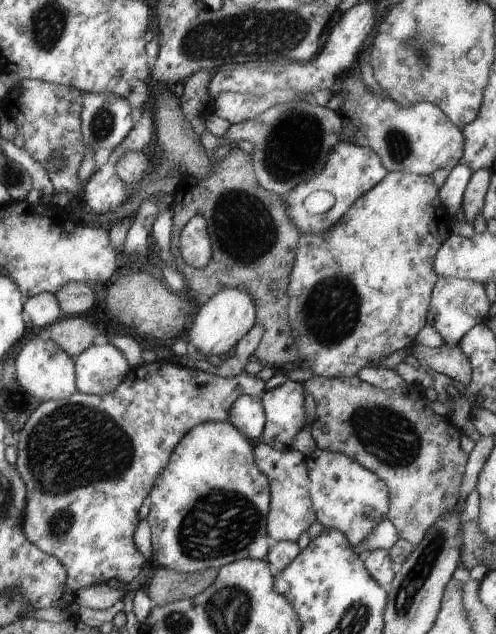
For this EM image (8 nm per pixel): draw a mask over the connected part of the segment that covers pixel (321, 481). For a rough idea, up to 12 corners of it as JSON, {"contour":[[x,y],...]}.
{"contour":[[344,453],[306,458],[317,521],[355,549],[390,489]]}

